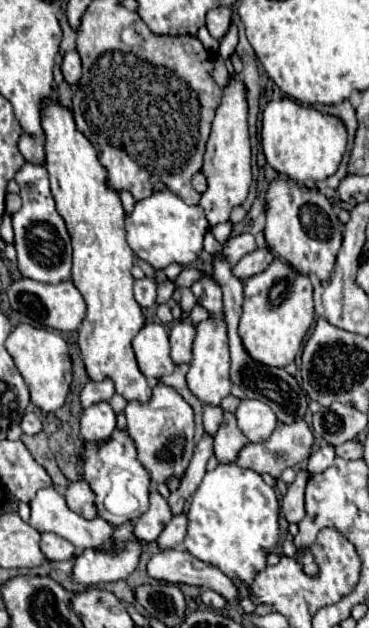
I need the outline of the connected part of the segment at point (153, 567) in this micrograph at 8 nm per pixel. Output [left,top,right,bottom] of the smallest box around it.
[147,550,241,604]

